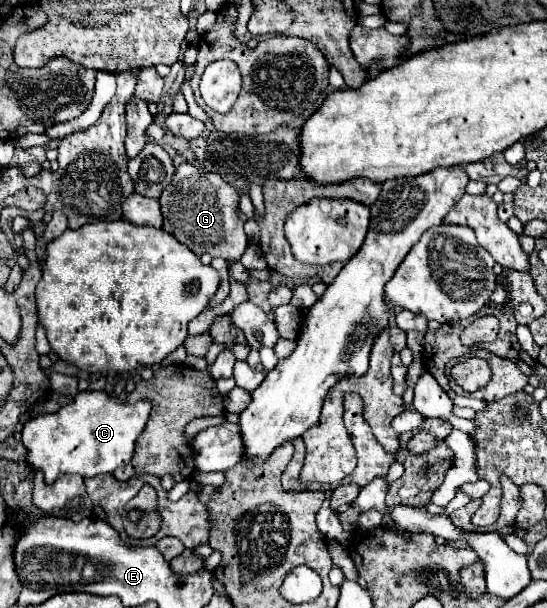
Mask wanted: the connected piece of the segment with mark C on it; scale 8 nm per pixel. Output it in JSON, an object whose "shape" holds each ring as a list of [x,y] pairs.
{"shape":[[[80,392],[72,404],[60,408],[54,414],[40,414],[28,420],[22,428],[22,444],[26,448],[26,462],[44,474],[46,484],[52,484],[60,474],[80,474],[80,476],[98,476],[114,472],[116,468],[130,462],[134,454],[134,442],[144,430],[150,416],[150,402],[120,404],[108,398],[106,392]]]}

